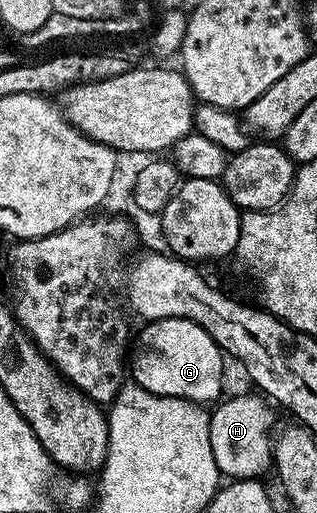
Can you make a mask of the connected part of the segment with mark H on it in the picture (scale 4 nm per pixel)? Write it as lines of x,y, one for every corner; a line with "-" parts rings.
253,394
234,395
231,399
223,398
210,411
212,457
216,461
219,472
230,481
258,479
266,470
269,472
272,467
274,457
272,436
276,431
276,426
274,427
275,408
261,394

